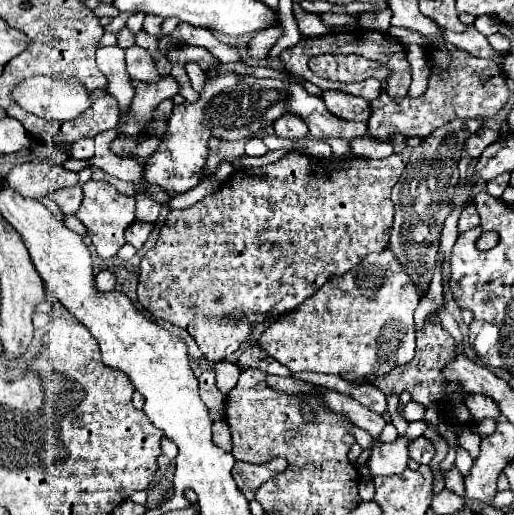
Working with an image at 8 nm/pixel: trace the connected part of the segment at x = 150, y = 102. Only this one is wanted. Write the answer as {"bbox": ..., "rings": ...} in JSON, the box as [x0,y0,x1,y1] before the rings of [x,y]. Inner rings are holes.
{"bbox":[119,76,179,140],"rings":[[[171,76],[161,78],[155,84],[145,84],[145,82],[133,80],[133,86],[137,90],[137,94],[135,94],[135,98],[131,102],[133,120],[131,122],[123,122],[119,136],[133,136],[133,138],[143,140],[143,126],[151,120],[153,110],[165,98],[173,98],[179,92],[179,86]]]}

